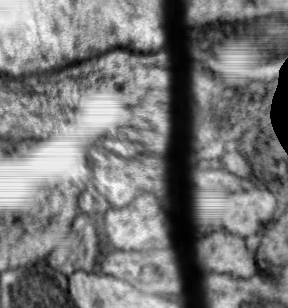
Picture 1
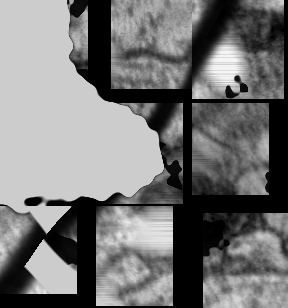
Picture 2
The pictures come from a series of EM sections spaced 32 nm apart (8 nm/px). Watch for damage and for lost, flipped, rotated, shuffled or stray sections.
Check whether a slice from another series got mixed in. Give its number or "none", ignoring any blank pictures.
none

